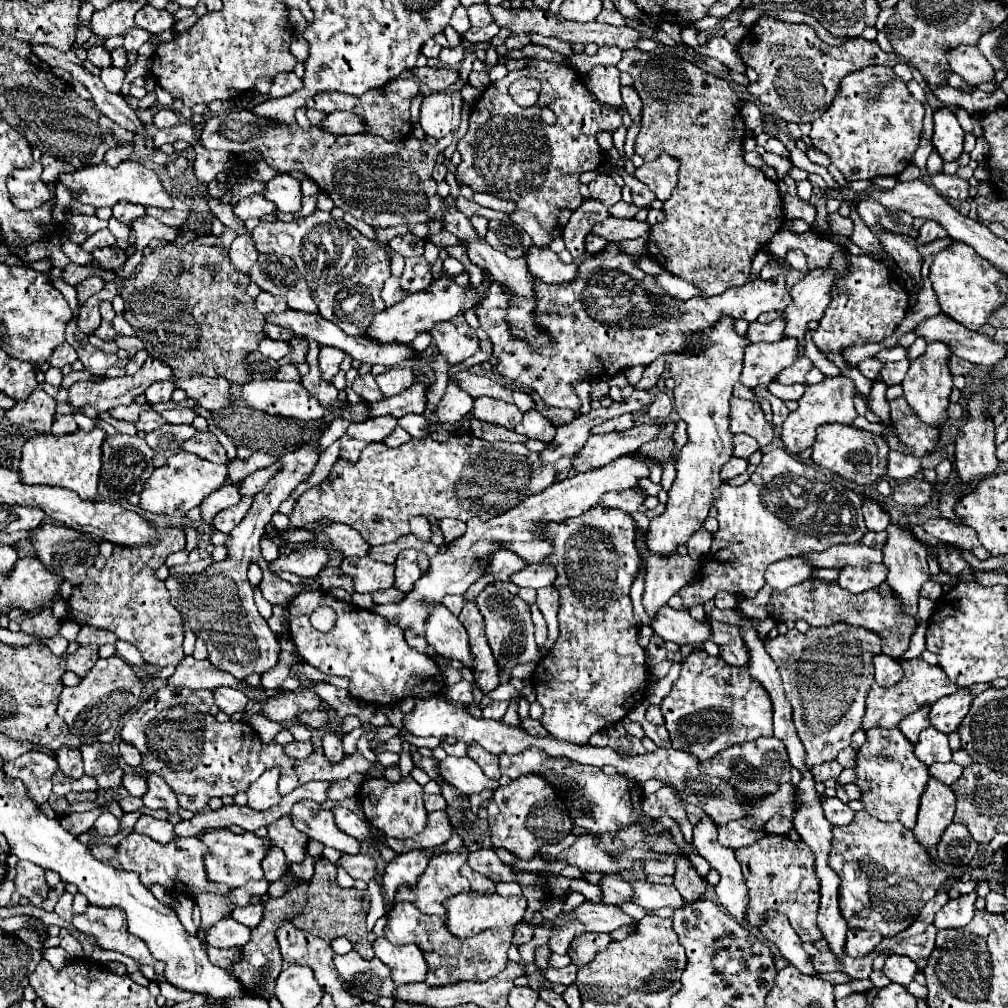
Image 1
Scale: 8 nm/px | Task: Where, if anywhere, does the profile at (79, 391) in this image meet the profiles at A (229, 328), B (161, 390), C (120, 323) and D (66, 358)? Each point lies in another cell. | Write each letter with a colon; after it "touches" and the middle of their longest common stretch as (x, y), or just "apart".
A: touches (164, 363)
B: touches (156, 382)
C: apart
D: apart

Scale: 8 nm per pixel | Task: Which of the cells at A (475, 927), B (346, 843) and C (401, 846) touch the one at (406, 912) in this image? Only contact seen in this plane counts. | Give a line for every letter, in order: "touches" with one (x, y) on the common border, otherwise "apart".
A: touches (474, 934)
B: apart
C: apart

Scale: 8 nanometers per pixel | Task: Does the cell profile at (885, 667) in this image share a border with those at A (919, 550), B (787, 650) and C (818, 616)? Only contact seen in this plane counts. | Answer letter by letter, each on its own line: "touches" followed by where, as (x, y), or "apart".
A: apart
B: touches (874, 666)
C: touches (889, 655)

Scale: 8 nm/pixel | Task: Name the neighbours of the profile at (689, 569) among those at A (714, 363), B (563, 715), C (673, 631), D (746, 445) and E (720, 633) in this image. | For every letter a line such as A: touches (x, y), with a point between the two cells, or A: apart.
A: touches (654, 552)
B: touches (636, 546)
C: touches (657, 610)
D: apart
E: apart

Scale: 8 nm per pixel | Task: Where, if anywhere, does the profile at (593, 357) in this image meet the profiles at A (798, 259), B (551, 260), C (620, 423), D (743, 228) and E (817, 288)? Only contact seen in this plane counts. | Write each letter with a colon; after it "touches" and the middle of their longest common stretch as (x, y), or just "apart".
A: touches (787, 262)
B: touches (558, 283)
C: apart
D: touches (724, 290)
E: touches (789, 303)

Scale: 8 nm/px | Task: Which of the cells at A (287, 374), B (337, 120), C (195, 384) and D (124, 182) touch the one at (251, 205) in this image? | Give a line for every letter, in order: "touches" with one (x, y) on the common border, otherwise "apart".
A: apart
B: apart
C: apart
D: apart

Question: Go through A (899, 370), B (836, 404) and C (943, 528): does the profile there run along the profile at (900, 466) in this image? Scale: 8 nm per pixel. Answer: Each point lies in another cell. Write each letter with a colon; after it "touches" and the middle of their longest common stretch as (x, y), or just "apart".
A: apart
B: apart
C: apart

